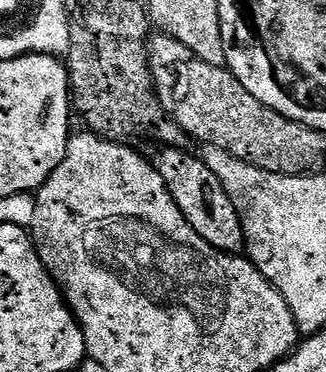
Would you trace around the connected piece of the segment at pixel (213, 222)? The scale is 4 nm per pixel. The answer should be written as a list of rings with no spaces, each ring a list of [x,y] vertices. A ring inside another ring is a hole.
[[[168,147],[160,152],[159,159],[157,158],[159,172],[177,209],[181,209],[185,221],[189,221],[189,225],[193,225],[196,233],[219,251],[242,252],[245,247],[243,223],[239,219],[229,193],[225,193],[213,169],[209,169],[209,165],[202,163],[198,154],[191,152],[190,155],[190,150],[187,149]]]

